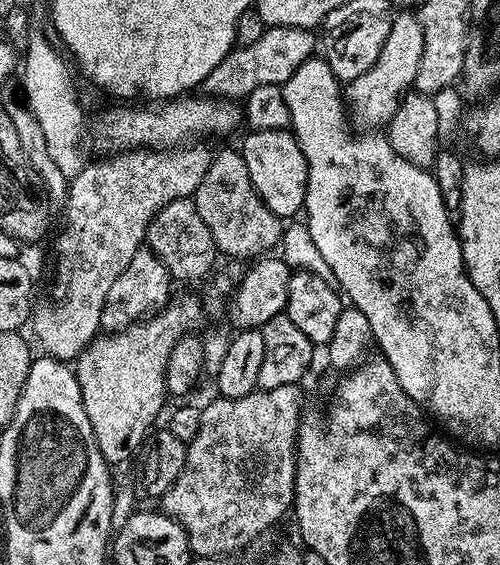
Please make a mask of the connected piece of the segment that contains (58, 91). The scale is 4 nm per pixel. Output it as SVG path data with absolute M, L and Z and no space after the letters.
M37 21L32 22L30 26L29 43L25 50L21 77L22 73L23 93L25 95L23 99L41 127L41 131L45 134L45 141L49 146L49 155L52 156L61 172L68 177L74 176L82 168L85 161L81 149L83 115L79 105L79 97L62 57L55 52Z

